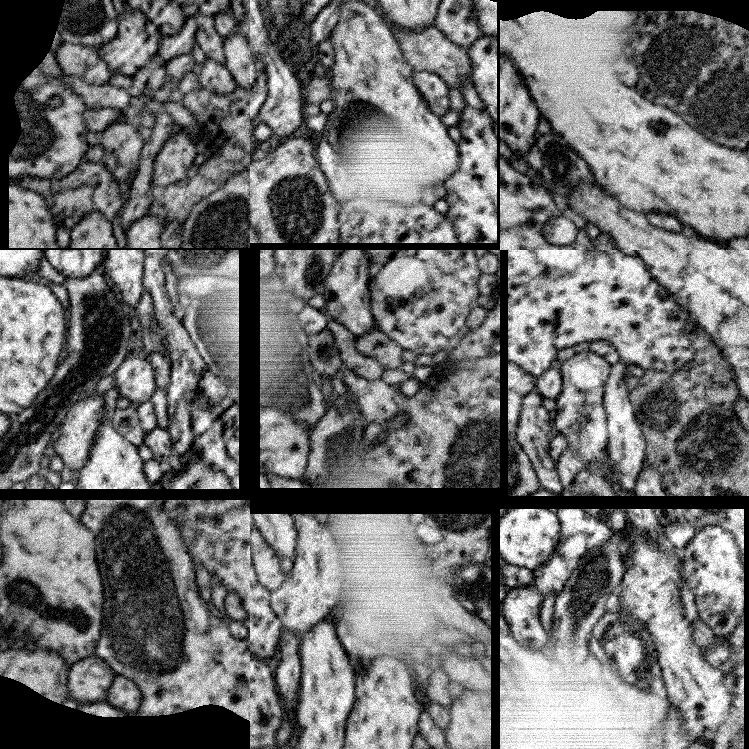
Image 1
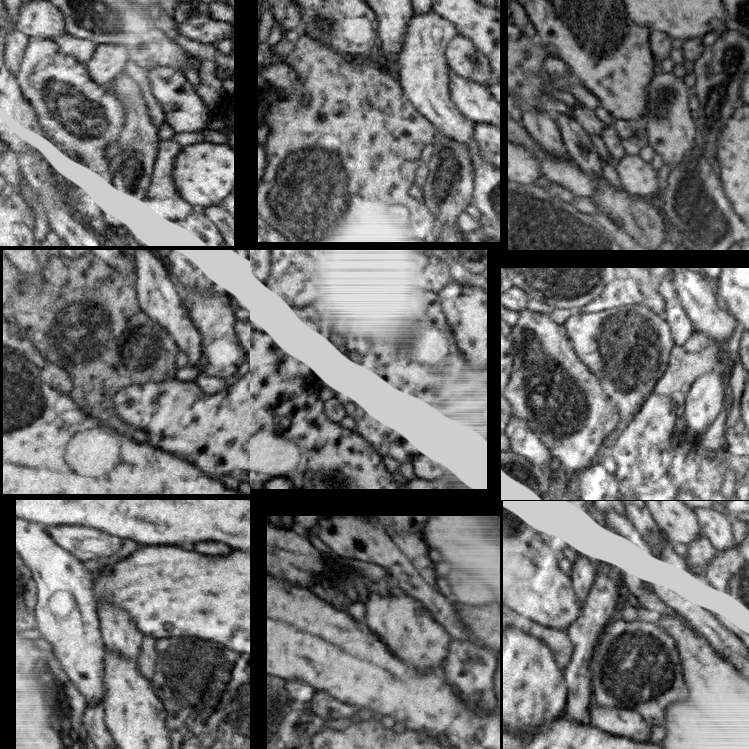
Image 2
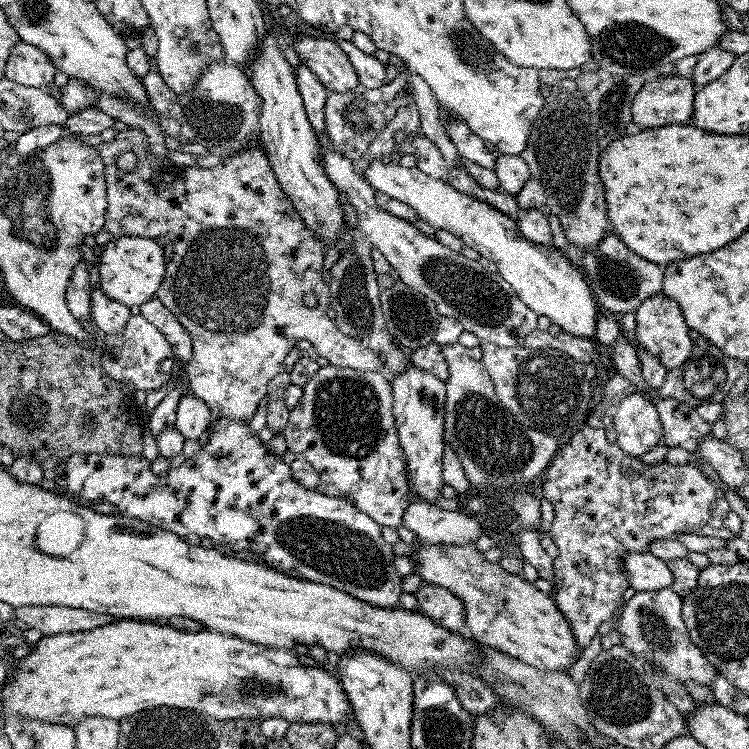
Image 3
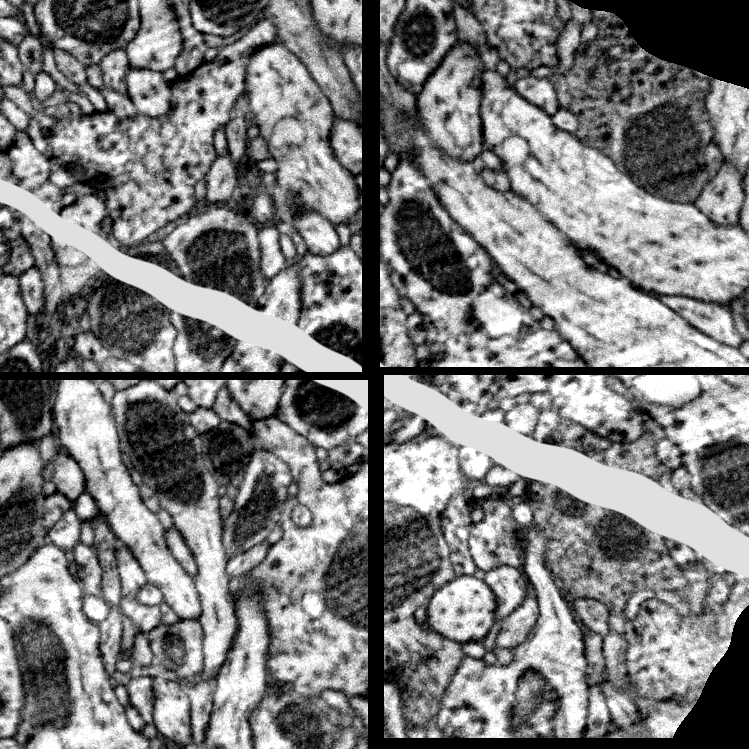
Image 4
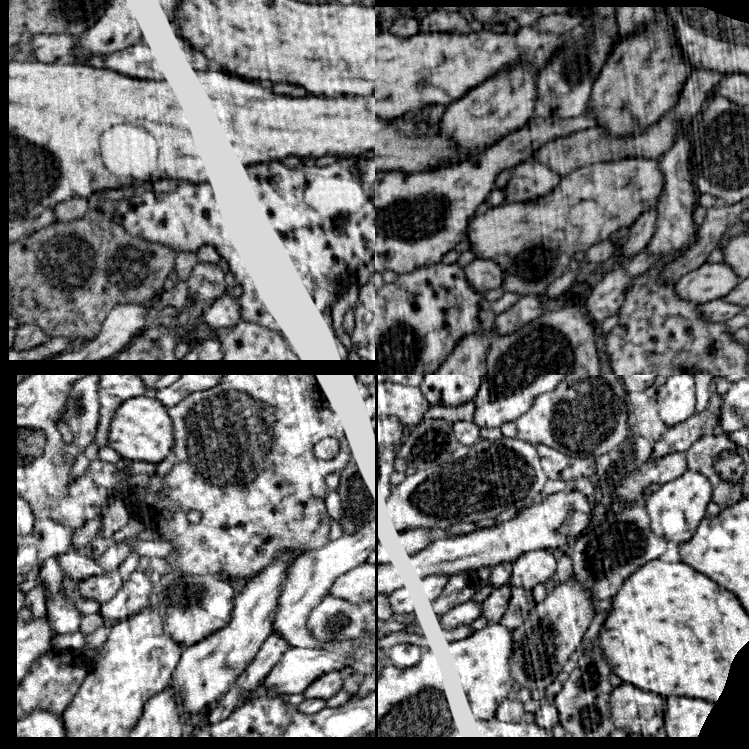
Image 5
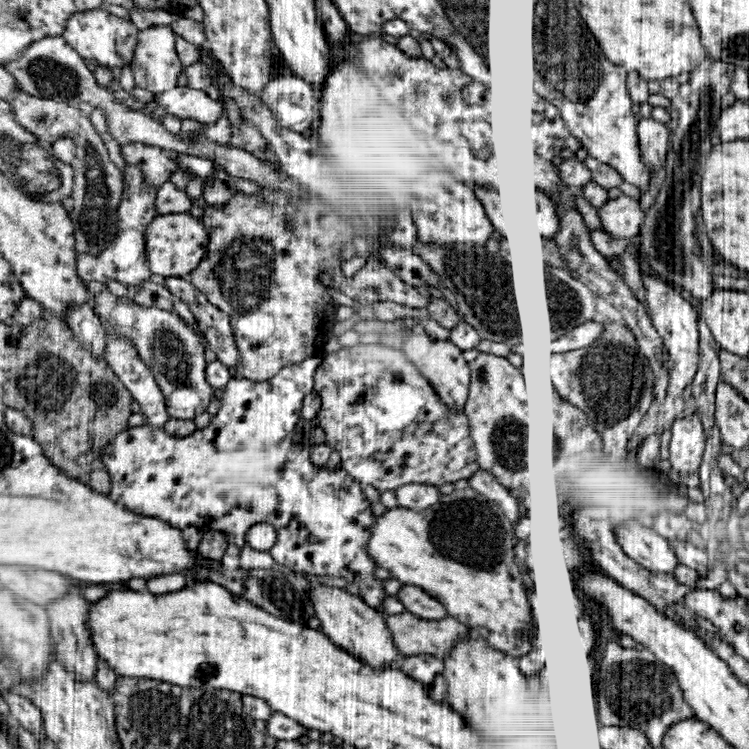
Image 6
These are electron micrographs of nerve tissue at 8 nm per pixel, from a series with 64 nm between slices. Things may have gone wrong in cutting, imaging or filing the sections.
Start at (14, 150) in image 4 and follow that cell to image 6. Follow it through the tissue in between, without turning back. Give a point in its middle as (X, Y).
(734, 417)

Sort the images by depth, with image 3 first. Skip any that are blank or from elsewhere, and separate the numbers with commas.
3, 4, 5, 2, 1, 6

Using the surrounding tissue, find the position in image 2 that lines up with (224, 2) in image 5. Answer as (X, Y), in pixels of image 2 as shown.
(125, 608)

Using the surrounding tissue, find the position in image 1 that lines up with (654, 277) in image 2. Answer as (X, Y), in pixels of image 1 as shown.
(158, 288)

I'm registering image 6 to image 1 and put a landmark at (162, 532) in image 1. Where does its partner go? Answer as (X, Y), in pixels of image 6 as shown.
(542, 87)

